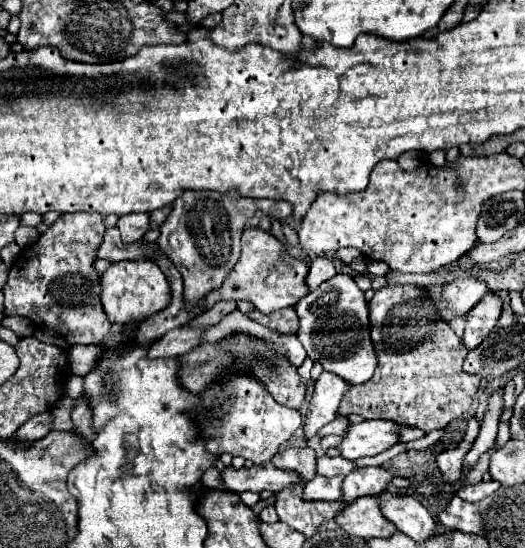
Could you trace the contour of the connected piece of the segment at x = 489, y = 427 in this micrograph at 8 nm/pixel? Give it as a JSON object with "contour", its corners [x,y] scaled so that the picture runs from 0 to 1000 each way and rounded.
{"contour":[[[956,708],[941,712],[930,723],[930,741],[922,752],[922,763],[914,770],[914,788],[907,796],[907,803],[899,807],[895,821],[884,832],[884,847],[891,854],[903,854],[914,839],[914,832],[937,818],[945,818],[945,799],[949,799],[949,774],[952,774],[952,759],[956,759]]]}

